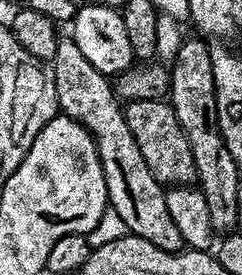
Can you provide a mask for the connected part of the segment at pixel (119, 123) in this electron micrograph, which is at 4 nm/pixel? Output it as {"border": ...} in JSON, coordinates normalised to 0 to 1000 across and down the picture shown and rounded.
{"border":[[[293,138],[240,142],[211,244],[240,396],[380,487],[442,662],[450,753],[508,793],[525,847],[607,865],[607,880],[657,895],[657,909],[752,913],[764,902],[756,851],[740,851],[740,833],[690,767],[682,684],[624,633],[558,487],[541,487],[541,458],[525,458],[504,367],[471,349],[455,280],[393,255],[393,240],[360,225],[360,207]]]}

